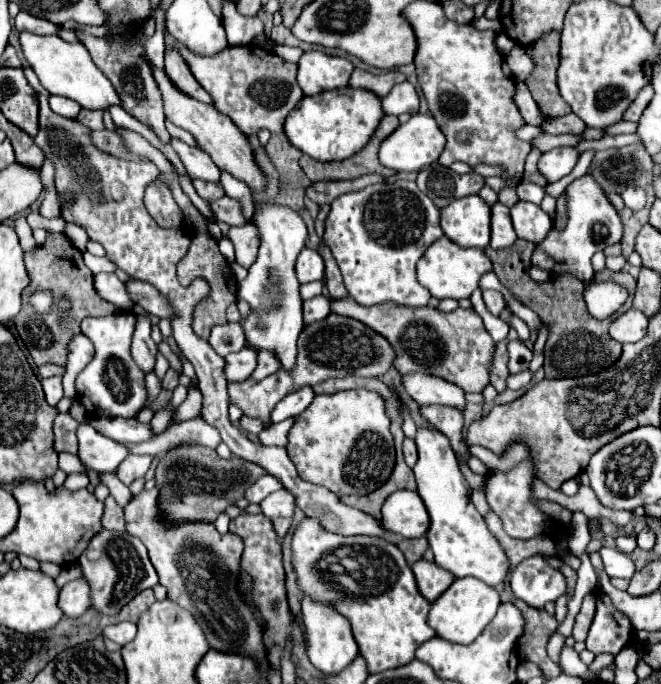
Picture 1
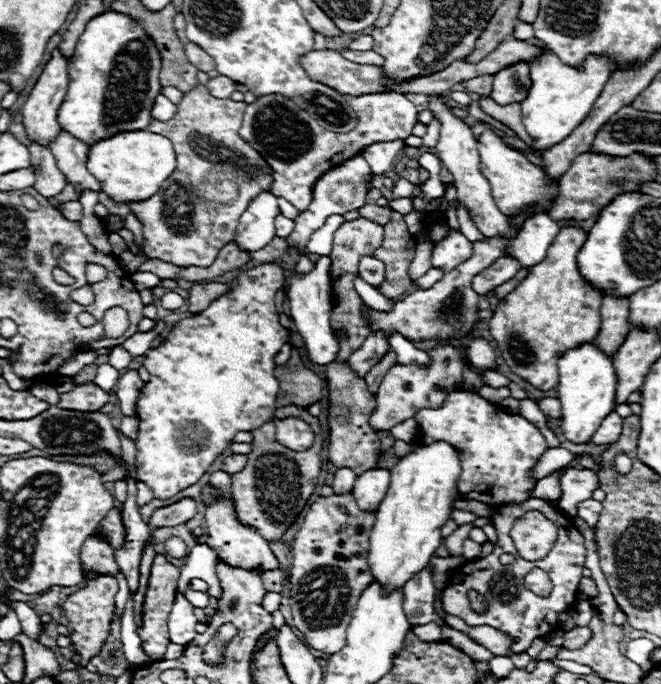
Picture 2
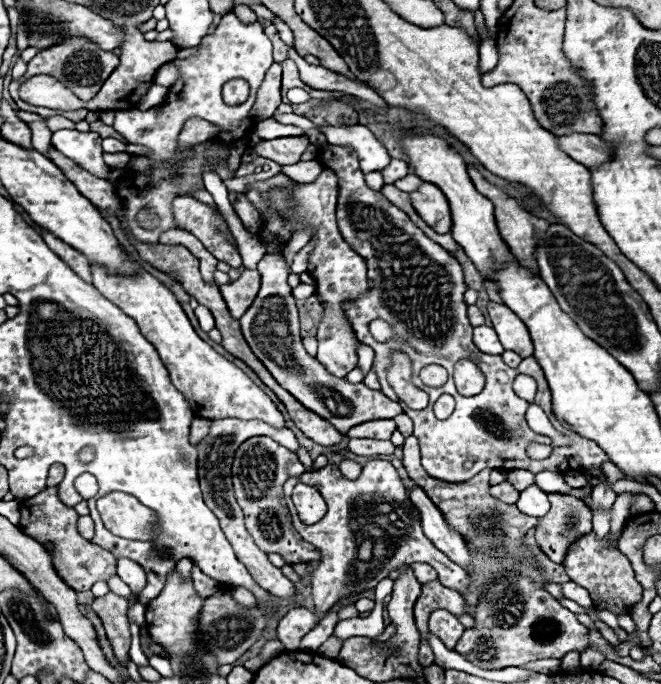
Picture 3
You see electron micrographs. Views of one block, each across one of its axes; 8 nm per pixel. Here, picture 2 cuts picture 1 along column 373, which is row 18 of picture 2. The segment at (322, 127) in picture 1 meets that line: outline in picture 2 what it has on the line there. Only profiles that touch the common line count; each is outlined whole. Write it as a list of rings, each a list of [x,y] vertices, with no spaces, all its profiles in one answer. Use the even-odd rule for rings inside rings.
[[[108,10],[86,26],[88,30],[80,36],[76,54],[68,64],[68,94],[58,110],[58,122],[78,140],[92,146],[100,138],[126,130],[144,130],[150,124],[154,92],[158,90],[160,94],[162,88],[162,58],[152,38],[132,16]]]

